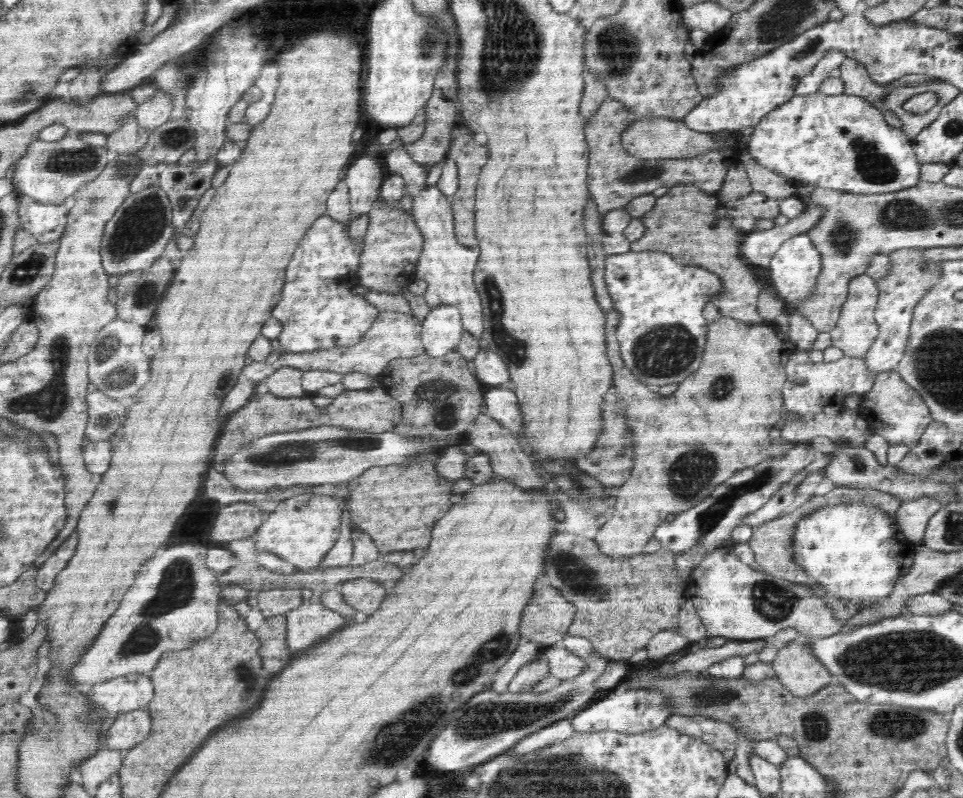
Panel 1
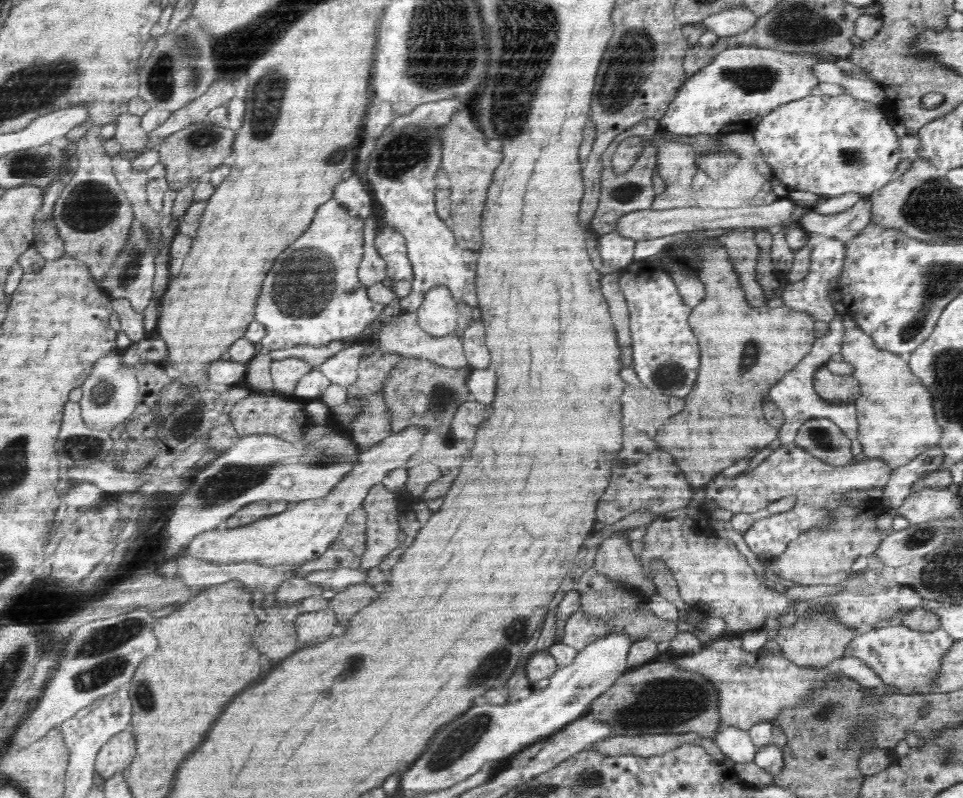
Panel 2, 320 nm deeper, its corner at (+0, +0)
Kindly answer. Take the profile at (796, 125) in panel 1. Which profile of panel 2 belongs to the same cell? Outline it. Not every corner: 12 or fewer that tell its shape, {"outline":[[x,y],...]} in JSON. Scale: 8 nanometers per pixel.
{"outline":[[815,91],[752,131],[789,190],[895,178],[887,108]]}

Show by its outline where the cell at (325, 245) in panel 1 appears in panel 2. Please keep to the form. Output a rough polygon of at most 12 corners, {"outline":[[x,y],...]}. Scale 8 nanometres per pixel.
{"outline":[[328,200],[254,308],[274,351],[361,334],[364,219]]}

